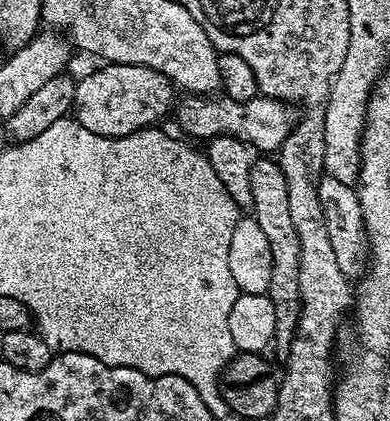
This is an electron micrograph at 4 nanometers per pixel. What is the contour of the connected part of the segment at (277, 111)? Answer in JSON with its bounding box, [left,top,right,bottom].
[176,93,296,152]

